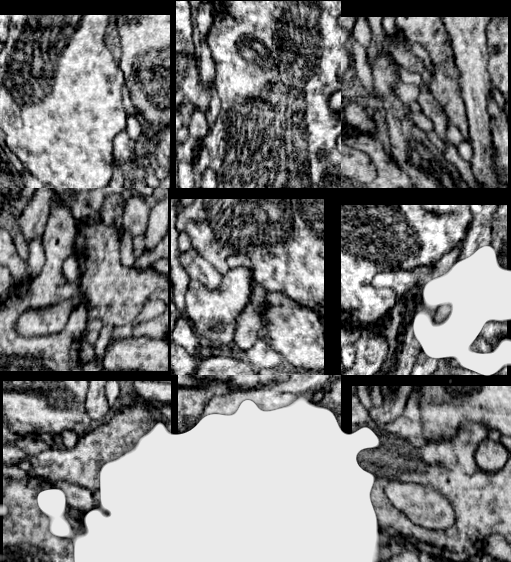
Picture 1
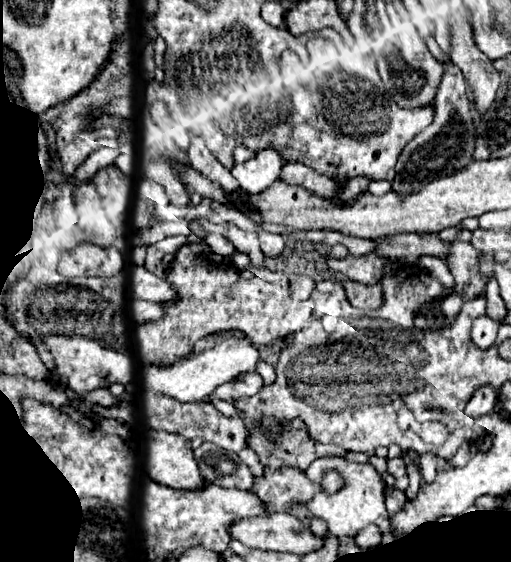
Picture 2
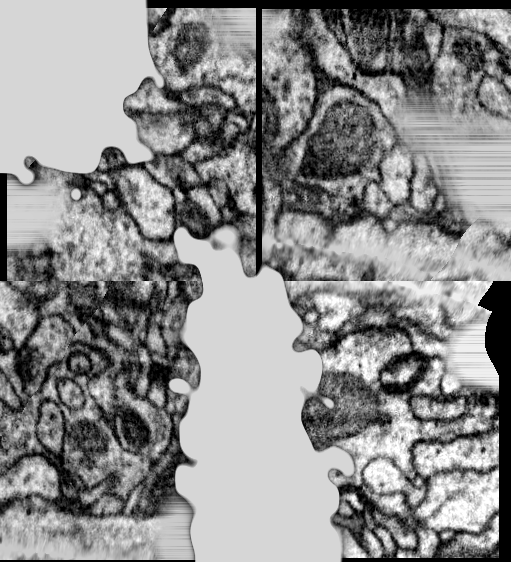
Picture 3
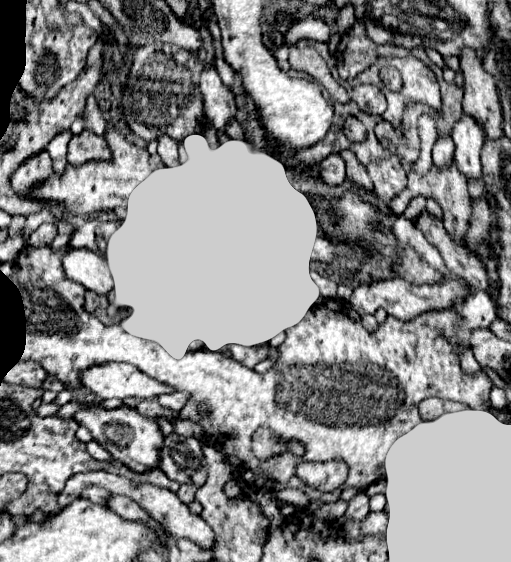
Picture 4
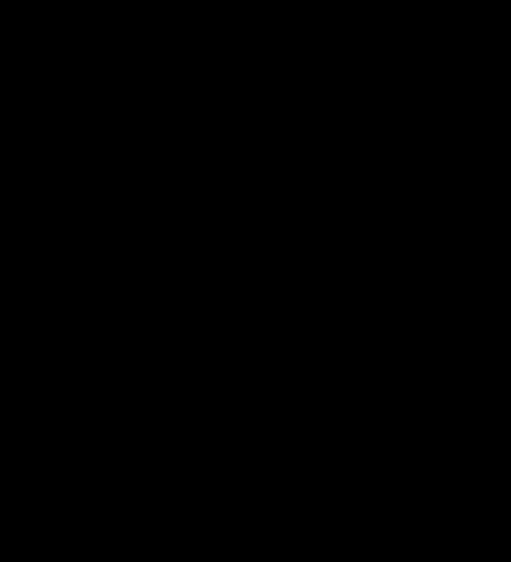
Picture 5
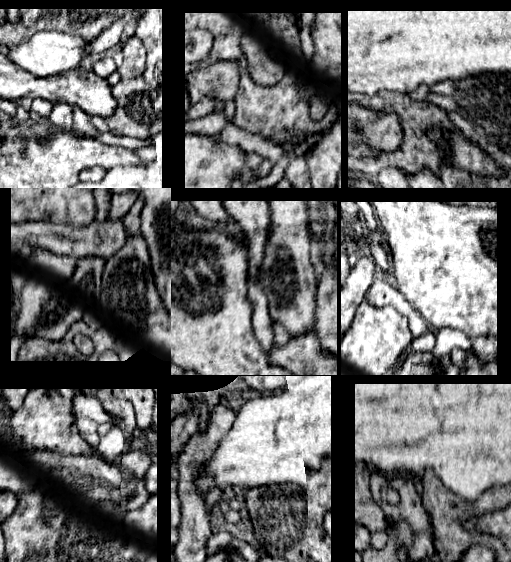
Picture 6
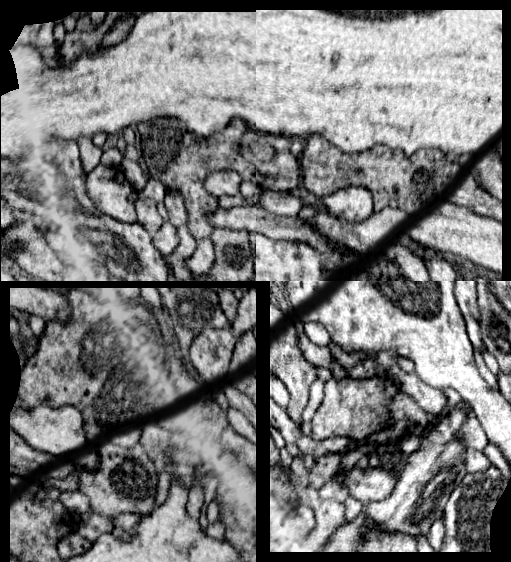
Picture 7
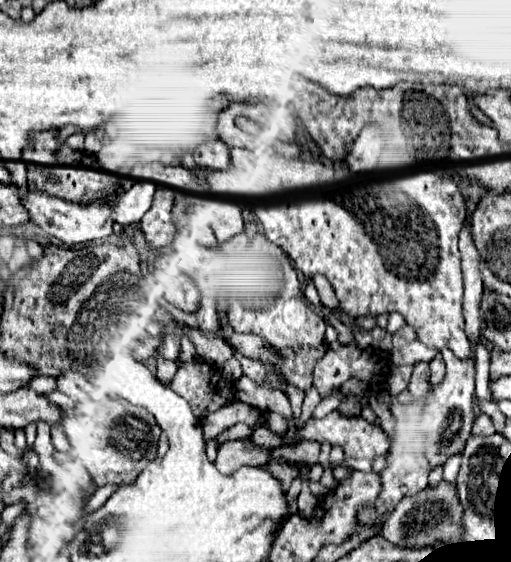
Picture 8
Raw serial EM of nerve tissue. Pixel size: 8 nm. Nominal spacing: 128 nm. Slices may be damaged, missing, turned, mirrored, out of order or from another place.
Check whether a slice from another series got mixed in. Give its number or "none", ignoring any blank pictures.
none

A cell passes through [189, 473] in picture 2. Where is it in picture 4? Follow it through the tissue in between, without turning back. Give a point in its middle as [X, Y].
[135, 441]

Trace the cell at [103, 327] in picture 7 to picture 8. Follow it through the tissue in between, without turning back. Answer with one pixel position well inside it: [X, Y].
[92, 291]

